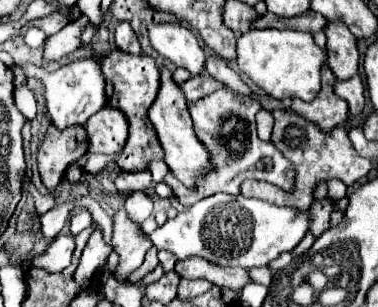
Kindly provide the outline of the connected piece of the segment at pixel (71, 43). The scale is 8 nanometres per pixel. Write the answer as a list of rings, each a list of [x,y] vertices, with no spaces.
[[[81,16],[77,18],[75,22],[69,22],[61,32],[53,34],[47,38],[45,46],[43,46],[43,60],[45,64],[49,62],[57,62],[61,60],[65,54],[71,54],[75,52],[81,42],[79,42],[79,36],[81,36],[81,30],[89,24],[89,18],[87,16]]]

